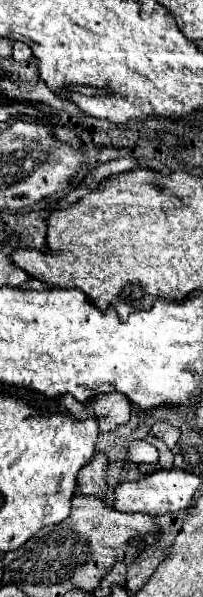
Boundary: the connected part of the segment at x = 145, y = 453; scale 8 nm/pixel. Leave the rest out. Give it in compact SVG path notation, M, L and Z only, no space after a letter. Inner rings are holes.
M138 440L138 442L134 442L130 448L128 448L128 458L130 458L130 462L134 462L134 464L141 463L157 463L159 454L158 450L152 446L152 444L148 444L146 440Z

